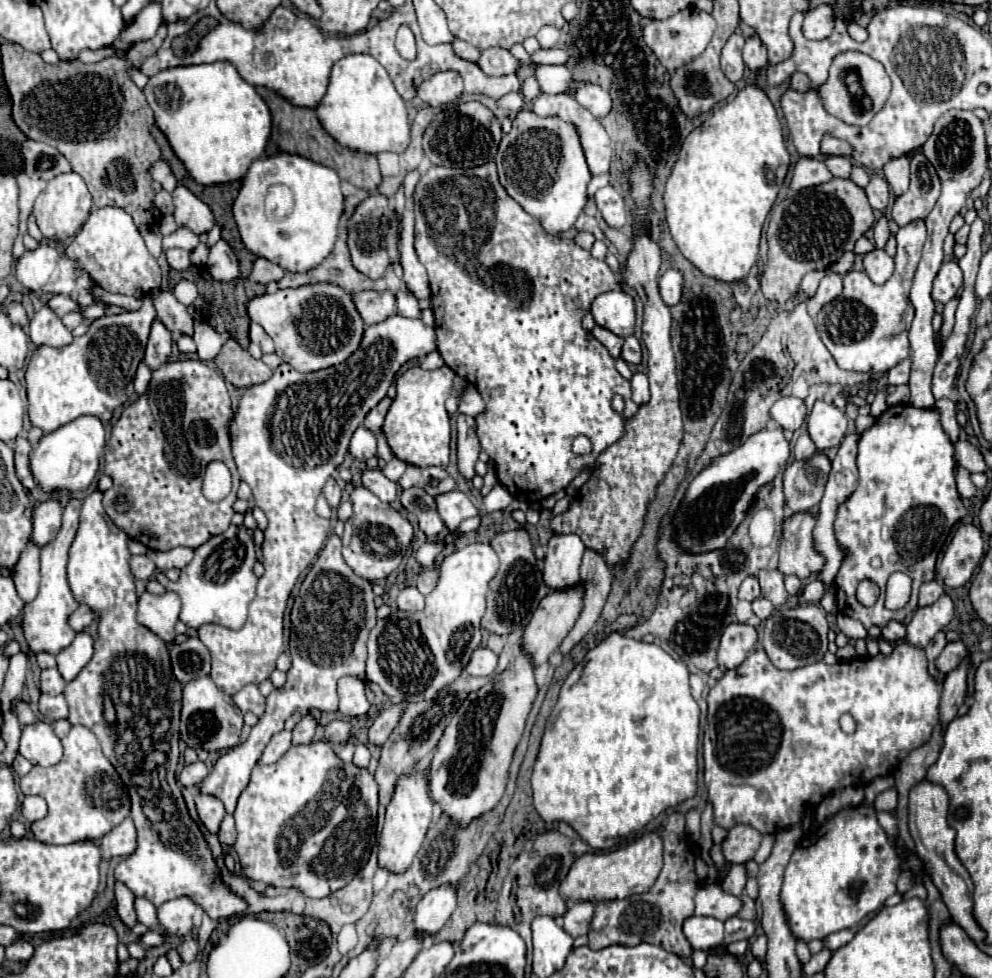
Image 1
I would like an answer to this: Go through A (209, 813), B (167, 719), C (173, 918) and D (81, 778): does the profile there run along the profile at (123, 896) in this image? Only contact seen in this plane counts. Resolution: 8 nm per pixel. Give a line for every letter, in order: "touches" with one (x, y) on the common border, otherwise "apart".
A: apart
B: touches (127, 888)
C: apart
D: apart

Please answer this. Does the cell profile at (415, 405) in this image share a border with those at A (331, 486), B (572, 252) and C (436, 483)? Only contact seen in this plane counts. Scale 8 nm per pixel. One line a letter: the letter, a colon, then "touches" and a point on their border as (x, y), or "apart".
A: apart
B: touches (451, 369)
C: touches (426, 466)

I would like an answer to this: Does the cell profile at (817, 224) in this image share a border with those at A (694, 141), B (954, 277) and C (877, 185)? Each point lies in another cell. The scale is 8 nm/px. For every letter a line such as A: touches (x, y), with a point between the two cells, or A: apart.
A: touches (765, 226)
B: apart
C: touches (868, 200)

